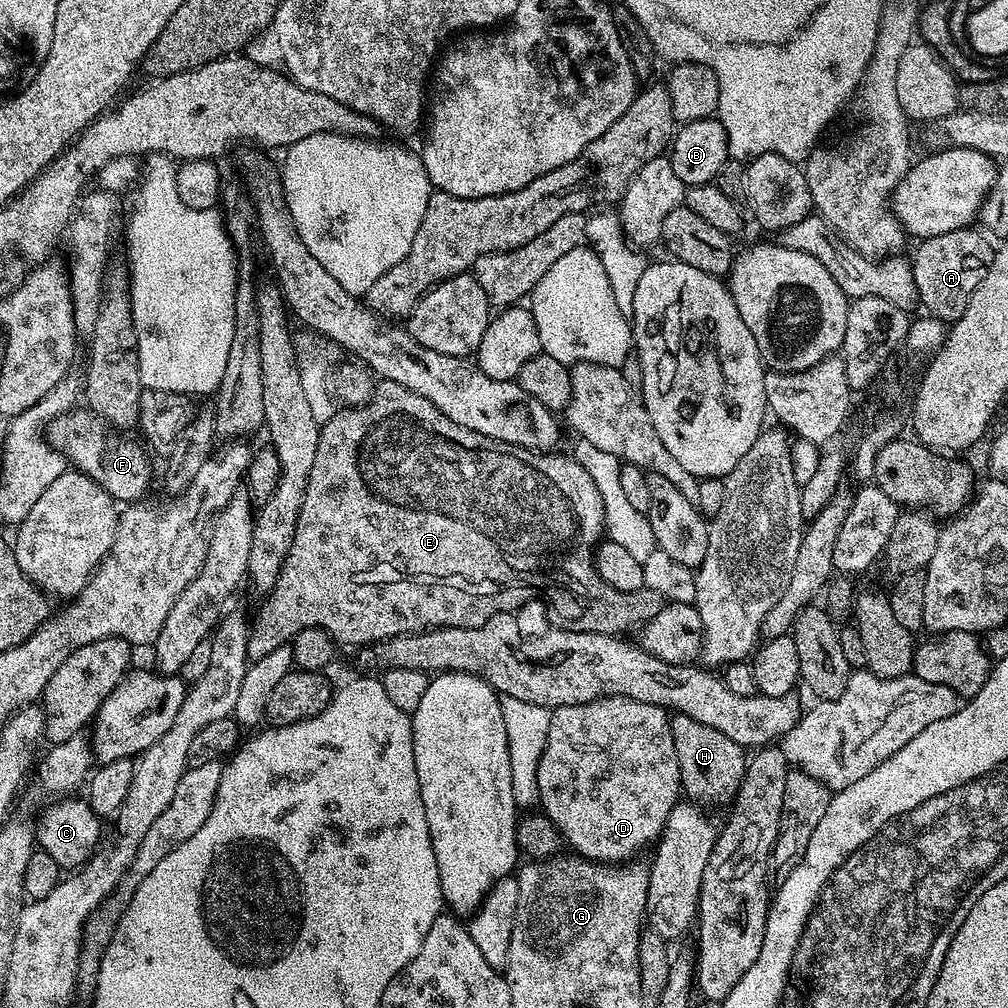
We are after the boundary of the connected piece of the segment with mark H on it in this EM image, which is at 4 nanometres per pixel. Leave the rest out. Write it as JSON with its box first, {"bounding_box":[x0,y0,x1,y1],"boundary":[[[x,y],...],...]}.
{"bounding_box":[674,718,748,803],"boundary":[[[685,718],[680,722],[674,732],[676,770],[683,790],[689,795],[687,797],[699,803],[718,802],[725,797],[728,800],[733,799],[739,792],[747,768],[748,754],[745,747],[736,744],[715,728],[702,725],[701,722]]]}

